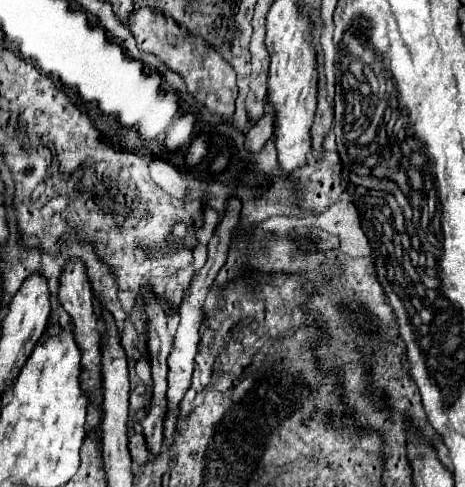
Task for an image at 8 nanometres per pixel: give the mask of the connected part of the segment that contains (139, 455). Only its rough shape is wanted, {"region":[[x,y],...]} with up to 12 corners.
{"region":[[134,433],[128,439],[132,461],[144,465],[150,457],[144,435]]}

